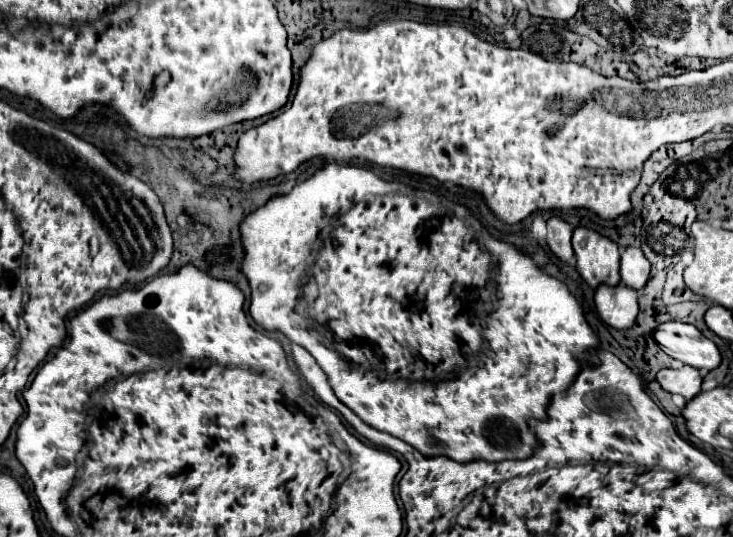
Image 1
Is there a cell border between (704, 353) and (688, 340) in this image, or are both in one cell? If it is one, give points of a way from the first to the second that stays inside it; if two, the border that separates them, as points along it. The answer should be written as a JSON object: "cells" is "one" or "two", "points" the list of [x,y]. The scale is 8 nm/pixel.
{"cells":"one","points":[[698,345]]}

